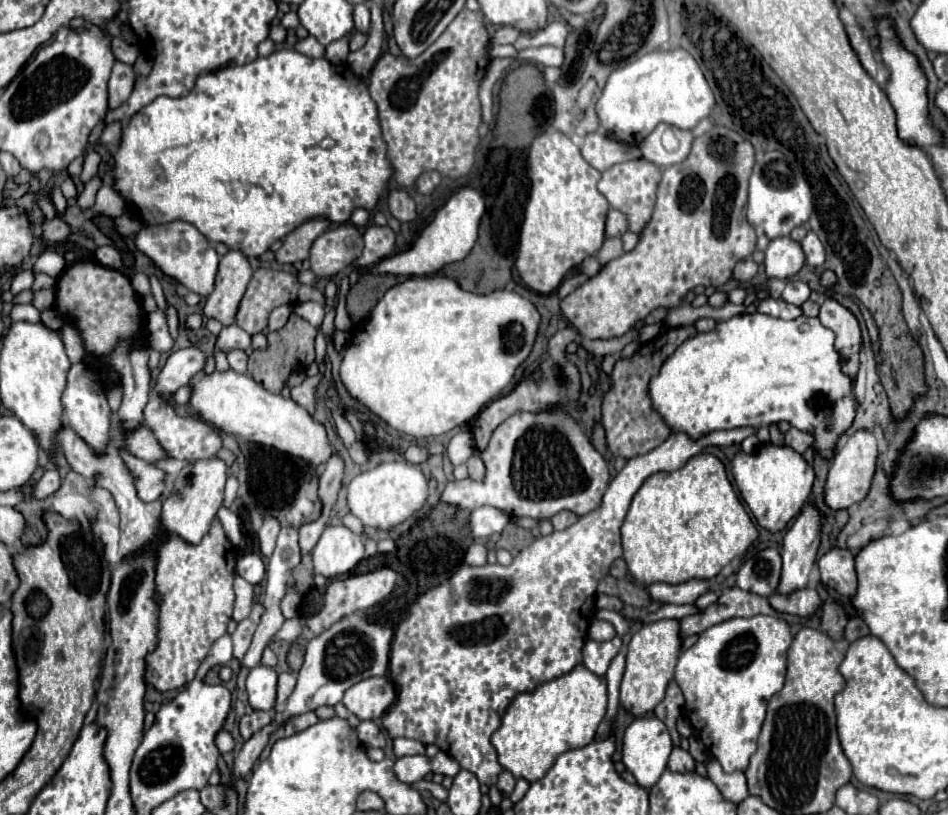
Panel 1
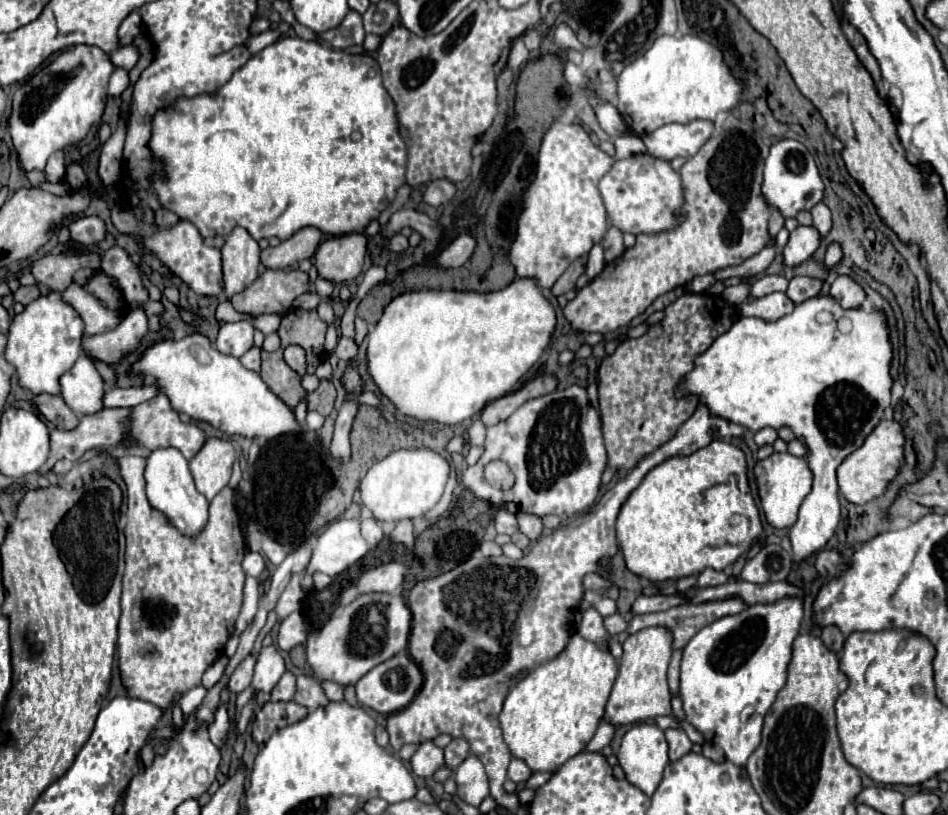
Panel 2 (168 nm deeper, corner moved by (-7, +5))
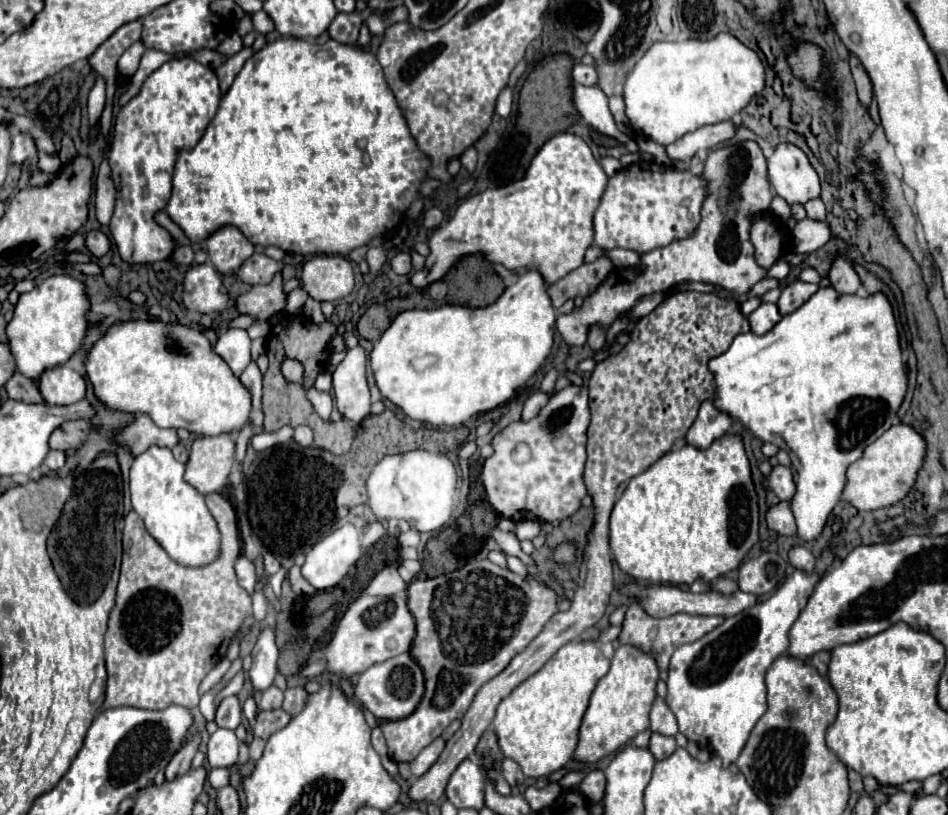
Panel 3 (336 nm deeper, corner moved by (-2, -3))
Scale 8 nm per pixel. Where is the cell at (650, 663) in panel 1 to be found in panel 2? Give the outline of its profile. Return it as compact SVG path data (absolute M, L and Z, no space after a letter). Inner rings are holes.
M644 628L626 638L622 644L622 658L616 682L606 702L602 720L612 726L628 726L636 722L648 722L656 716L672 714L670 708L670 690L666 682L666 670L672 658L672 636L666 628Z

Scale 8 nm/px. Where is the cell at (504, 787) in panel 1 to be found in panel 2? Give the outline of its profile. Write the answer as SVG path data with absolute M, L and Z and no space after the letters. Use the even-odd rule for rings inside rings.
M512 758L510 766L508 766L508 778L518 784L518 782L526 782L530 776L532 776L532 770L528 768L528 764L524 760Z

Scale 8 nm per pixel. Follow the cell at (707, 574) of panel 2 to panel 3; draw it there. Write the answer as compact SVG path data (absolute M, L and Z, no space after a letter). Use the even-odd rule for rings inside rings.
M719 578L719 580L715 580L711 584L711 590L717 590L721 594L731 594L731 592L737 590L737 584L733 580L729 580L729 578Z

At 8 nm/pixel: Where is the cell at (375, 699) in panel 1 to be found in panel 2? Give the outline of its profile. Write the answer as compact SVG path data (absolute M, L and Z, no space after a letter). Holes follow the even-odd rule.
M402 650L402 652L398 652L398 656L392 656L390 660L378 664L378 668L372 668L368 674L364 674L356 682L356 696L358 696L360 704L364 704L380 714L392 714L392 712L406 708L412 702L416 692L422 688L422 680L424 680L422 670L410 658L410 654L406 650Z

